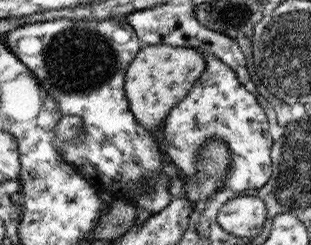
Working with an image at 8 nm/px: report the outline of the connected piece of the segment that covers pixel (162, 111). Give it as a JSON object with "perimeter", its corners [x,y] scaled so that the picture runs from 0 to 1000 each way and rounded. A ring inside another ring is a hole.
{"perimeter":[[[486,180],[450,200],[418,253],[402,318],[402,396],[428,478],[463,531],[492,535],[543,473],[543,457],[585,416],[640,335],[659,286],[646,208],[527,180]]]}

